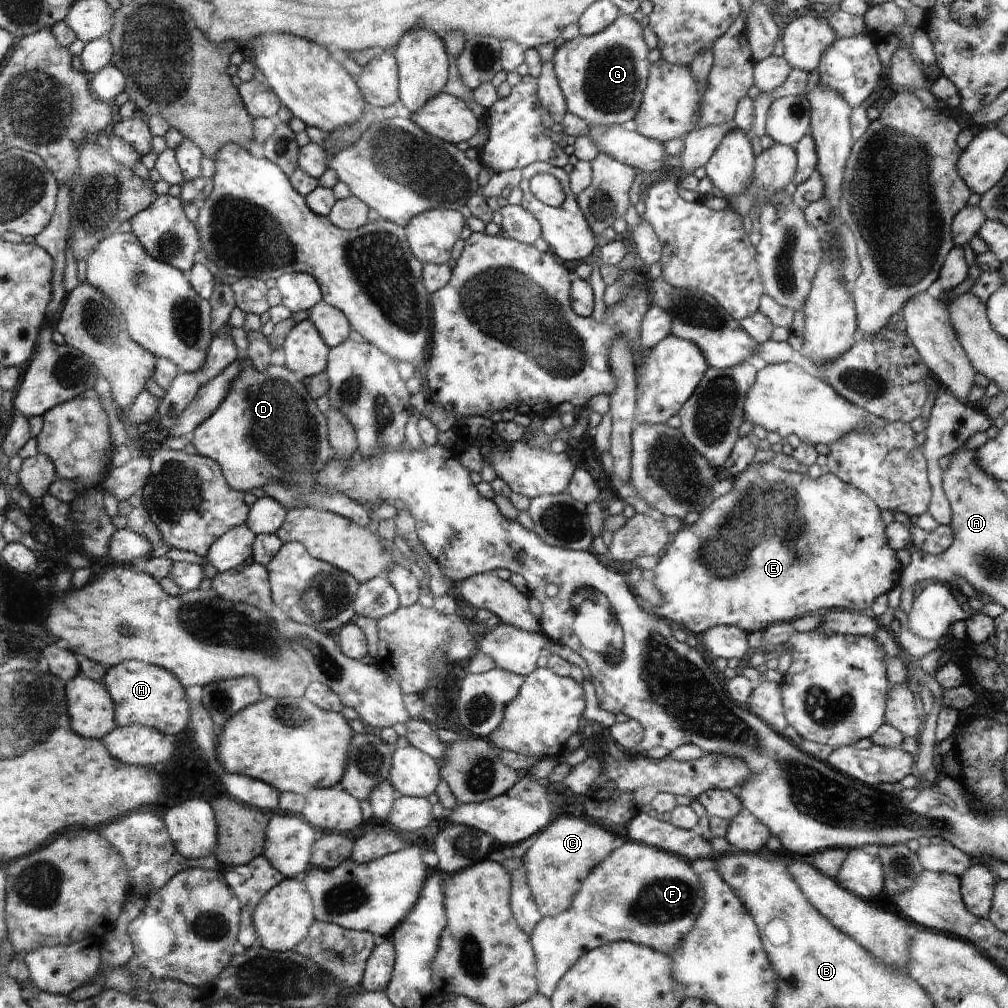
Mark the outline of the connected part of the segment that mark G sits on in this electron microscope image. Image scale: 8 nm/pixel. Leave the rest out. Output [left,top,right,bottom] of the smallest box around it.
[553,15,651,126]

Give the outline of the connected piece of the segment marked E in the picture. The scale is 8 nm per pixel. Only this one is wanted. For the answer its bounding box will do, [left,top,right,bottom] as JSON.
[650,463,900,634]

